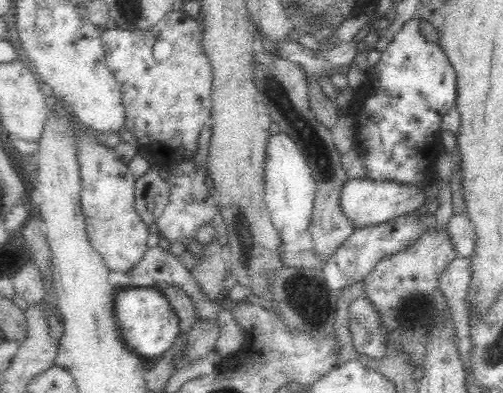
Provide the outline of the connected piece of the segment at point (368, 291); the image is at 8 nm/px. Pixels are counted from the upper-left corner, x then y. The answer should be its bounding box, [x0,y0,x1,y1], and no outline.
[364,228,457,376]

